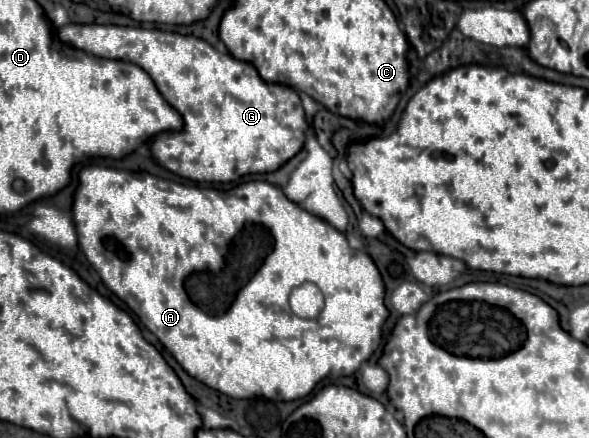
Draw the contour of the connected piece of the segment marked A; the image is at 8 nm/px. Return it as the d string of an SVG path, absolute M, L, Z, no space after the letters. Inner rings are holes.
M87 165L79 171L79 185L73 195L73 223L77 229L77 239L79 239L81 251L85 253L85 257L93 265L93 269L99 273L103 283L121 301L125 301L129 305L129 309L139 317L139 321L171 351L171 355L177 359L177 363L191 377L195 377L197 381L205 383L207 387L217 389L229 397L235 397L235 399L265 397L271 401L275 401L277 395L279 395L279 401L293 401L293 399L307 397L321 379L325 379L329 375L341 377L341 375L355 373L359 369L359 365L363 361L367 361L371 357L371 353L381 343L381 327L383 327L389 311L383 303L383 297L385 297L383 279L381 279L373 259L363 251L351 249L341 231L333 229L323 219L311 215L309 211L305 211L299 205L295 205L293 201L289 201L283 195L283 191L271 183L247 181L247 183L241 183L239 187L229 189L229 191L221 191L221 189L213 189L213 187L181 185L181 183L153 177L149 173L121 171L121 169L103 167L103 165ZM305 281L315 283L325 297L325 307L323 307L321 315L317 319L309 319L309 321L293 315L293 311L289 309L291 289Z

